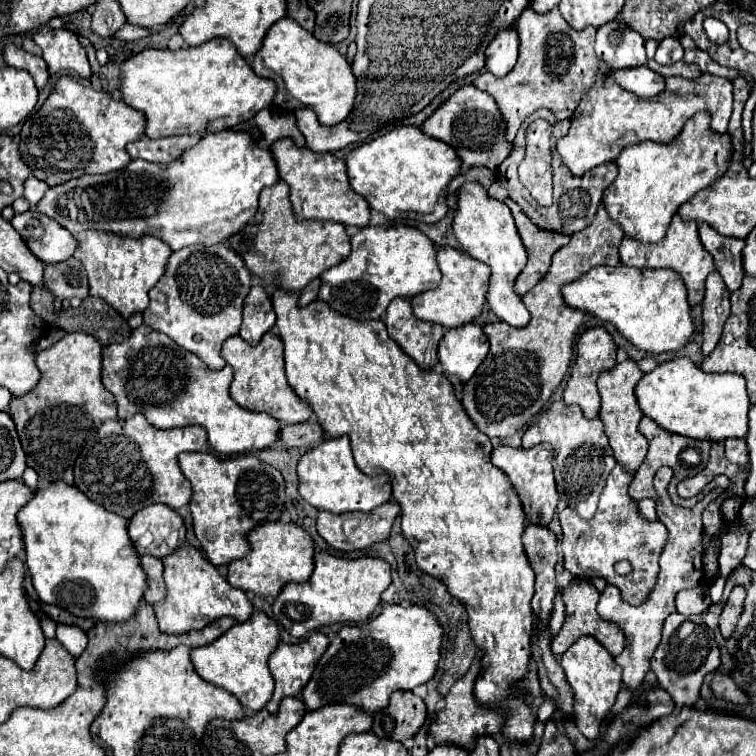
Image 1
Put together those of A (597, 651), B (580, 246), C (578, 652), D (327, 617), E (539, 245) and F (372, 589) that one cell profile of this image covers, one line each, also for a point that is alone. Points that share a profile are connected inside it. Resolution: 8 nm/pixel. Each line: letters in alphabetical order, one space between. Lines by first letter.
A C
B
D F
E

